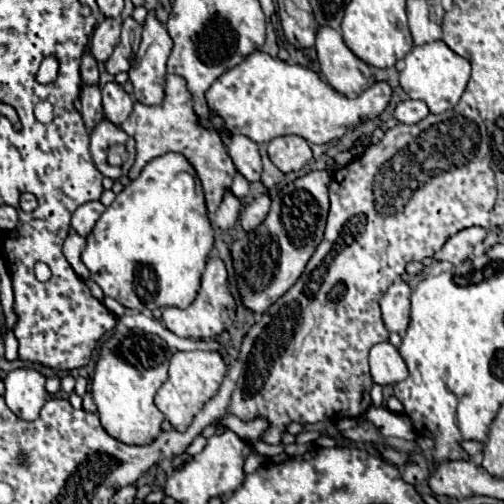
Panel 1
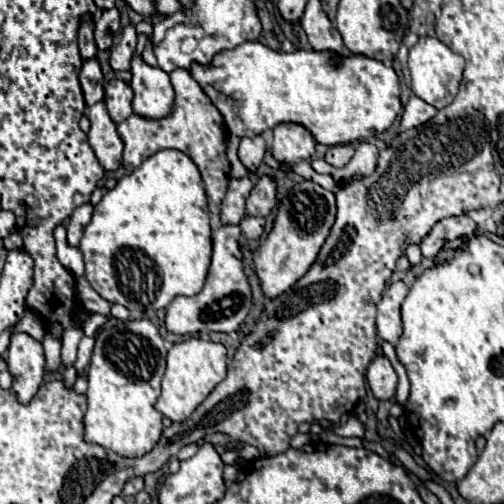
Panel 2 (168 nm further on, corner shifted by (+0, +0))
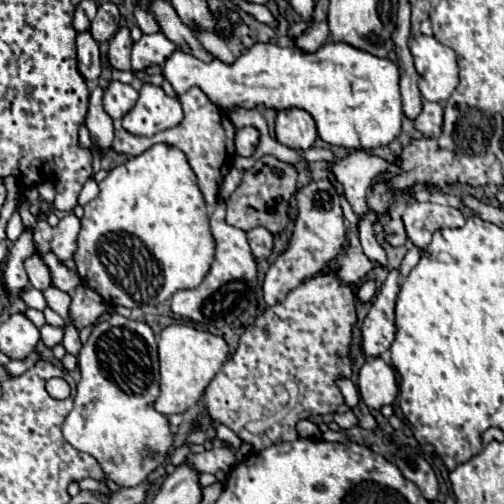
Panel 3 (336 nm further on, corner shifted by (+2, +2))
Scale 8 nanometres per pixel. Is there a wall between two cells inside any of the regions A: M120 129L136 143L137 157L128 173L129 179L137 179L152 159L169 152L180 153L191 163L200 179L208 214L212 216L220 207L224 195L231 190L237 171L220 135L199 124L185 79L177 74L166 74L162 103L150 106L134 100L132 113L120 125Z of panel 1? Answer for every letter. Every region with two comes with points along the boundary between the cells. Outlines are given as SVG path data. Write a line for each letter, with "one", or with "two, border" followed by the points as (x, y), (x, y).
A: one

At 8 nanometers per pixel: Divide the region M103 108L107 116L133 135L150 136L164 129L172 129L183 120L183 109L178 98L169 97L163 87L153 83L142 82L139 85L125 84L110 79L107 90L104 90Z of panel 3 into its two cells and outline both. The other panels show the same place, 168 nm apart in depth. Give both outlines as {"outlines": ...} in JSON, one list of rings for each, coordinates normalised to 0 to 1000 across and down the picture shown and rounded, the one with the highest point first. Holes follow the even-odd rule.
{"outlines":[[[[218,157],[212,179],[206,179],[204,214],[228,244],[240,244],[272,196],[276,196],[272,169]]],[[[282,163],[272,175],[276,196],[240,240],[250,260],[298,270],[359,244],[365,226],[353,194],[335,192],[323,173],[304,165]]]]}

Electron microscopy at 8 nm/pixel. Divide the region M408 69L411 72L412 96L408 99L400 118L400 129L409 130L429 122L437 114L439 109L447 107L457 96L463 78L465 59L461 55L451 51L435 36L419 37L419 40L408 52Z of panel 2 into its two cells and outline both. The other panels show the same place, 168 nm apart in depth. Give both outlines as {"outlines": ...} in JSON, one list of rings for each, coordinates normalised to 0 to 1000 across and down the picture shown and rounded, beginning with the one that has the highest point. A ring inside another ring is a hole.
{"outlines":[[[[863,71],[831,73],[831,79],[810,103],[810,137],[815,143],[817,188],[833,192],[843,204],[859,208],[869,218],[887,212],[907,190],[919,155],[923,117],[895,101]]],[[[817,188],[810,200],[812,202],[800,210],[796,228],[792,228],[794,256],[812,258],[835,250],[851,242],[853,236],[859,236],[869,222],[865,212],[843,204],[833,192]]]]}

